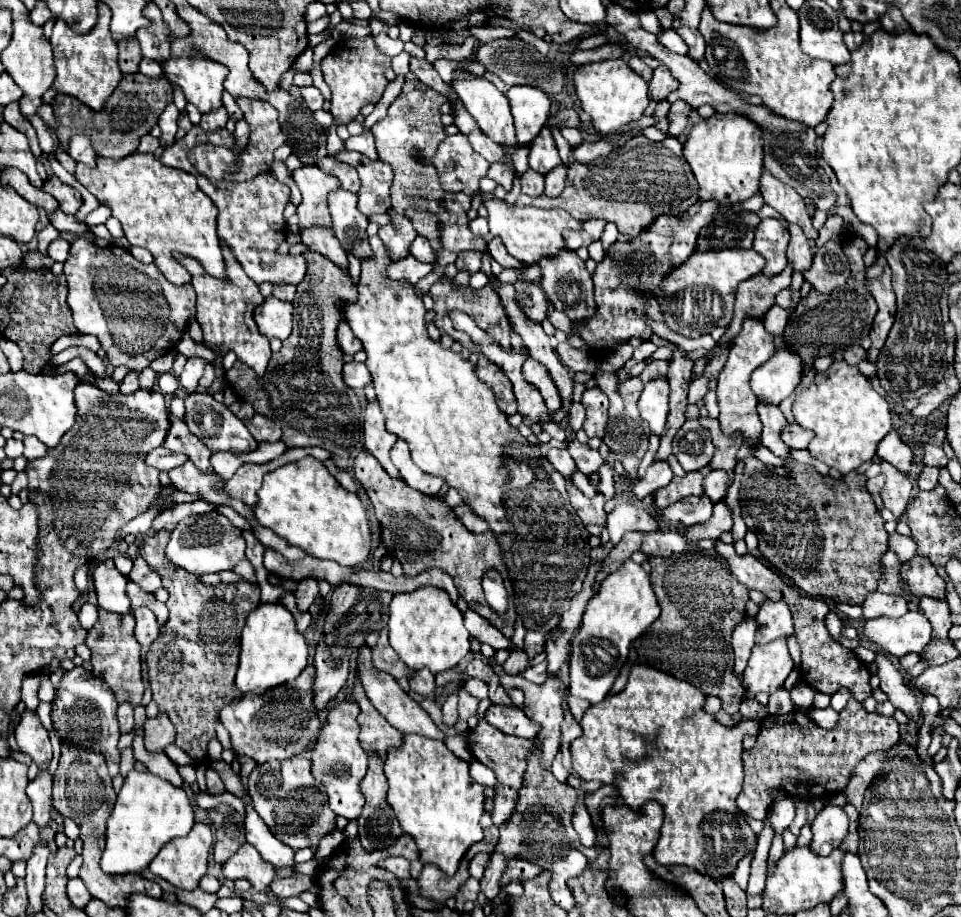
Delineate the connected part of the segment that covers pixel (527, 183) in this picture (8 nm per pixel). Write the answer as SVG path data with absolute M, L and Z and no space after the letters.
M530 168L520 176L520 182L522 182L522 192L528 196L538 196L544 192L544 176L534 174L534 170Z

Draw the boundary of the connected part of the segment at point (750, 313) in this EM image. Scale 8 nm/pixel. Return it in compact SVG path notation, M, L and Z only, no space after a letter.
M788 262L786 270L782 270L782 274L764 276L760 272L754 278L740 282L740 286L736 290L734 318L726 332L728 338L734 338L740 332L744 318L762 318L768 312L768 308L774 306L774 296L782 288L790 286L790 276L792 276L792 270L790 270L790 262Z

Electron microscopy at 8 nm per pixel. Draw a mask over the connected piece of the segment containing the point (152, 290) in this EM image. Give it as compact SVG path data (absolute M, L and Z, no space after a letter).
M78 236L70 244L70 254L64 262L64 274L68 278L68 306L74 314L74 326L80 334L96 336L110 364L114 366L122 364L128 370L144 370L156 358L176 348L182 334L186 332L188 320L196 314L196 294L192 284L174 286L172 282L166 282L156 264L146 266L138 262L126 248L98 248L96 244Z

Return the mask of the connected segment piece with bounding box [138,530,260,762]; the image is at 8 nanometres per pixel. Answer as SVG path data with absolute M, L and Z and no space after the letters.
M152 534L144 538L138 554L162 576L164 588L170 598L166 602L170 618L160 630L160 636L152 642L146 664L148 680L154 692L154 702L160 710L170 714L170 720L178 732L176 746L198 762L206 760L208 742L216 736L218 714L230 702L242 698L234 688L234 674L238 670L238 638L244 620L250 610L260 602L260 588L250 582L240 582L230 588L216 588L202 582L198 576L166 562L166 542L170 534Z

